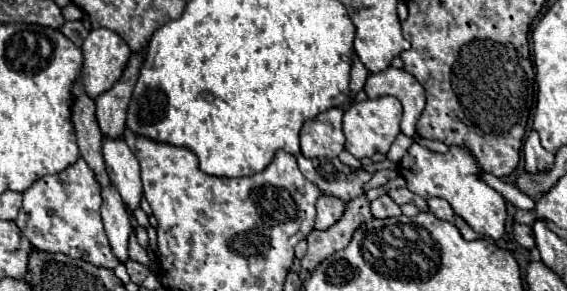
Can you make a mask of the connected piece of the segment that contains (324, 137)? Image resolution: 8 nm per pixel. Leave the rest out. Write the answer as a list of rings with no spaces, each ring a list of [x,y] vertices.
[[[327,109],[301,129],[301,155],[309,159],[337,157],[343,151],[345,135],[341,131],[341,109]]]

